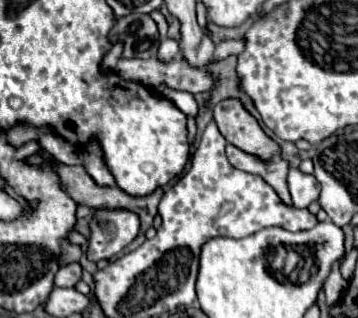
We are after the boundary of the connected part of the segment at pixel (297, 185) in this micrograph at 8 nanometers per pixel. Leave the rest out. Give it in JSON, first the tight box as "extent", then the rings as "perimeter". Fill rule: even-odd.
{"extent":[287,169,319,207],"perimeter":[[[289,169],[287,185],[289,185],[289,193],[291,193],[295,207],[307,207],[309,203],[317,201],[317,197],[319,197],[317,179],[313,175],[301,173],[299,169]]]}

